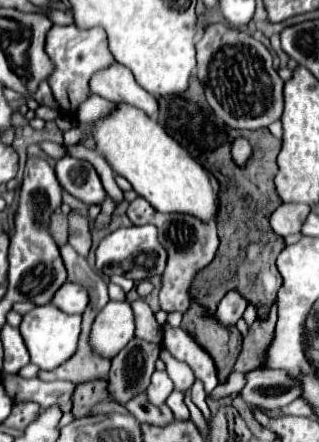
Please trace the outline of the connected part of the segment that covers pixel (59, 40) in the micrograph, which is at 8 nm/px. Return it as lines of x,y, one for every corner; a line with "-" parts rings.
54,25
46,35
46,53
56,63
56,69
50,75
48,83
52,87
56,101
60,103
60,113
74,117
78,103
90,95
90,89
88,89
90,77
98,69
114,63
106,43
106,31
102,27
78,29
76,25
64,25
64,27

